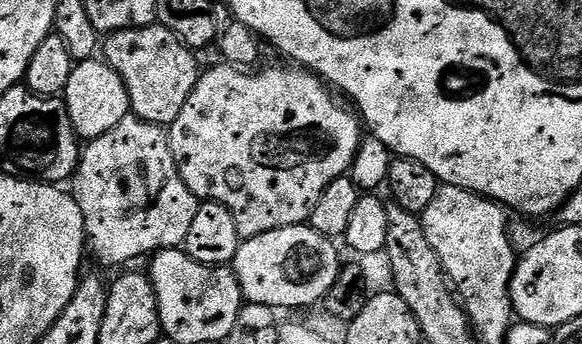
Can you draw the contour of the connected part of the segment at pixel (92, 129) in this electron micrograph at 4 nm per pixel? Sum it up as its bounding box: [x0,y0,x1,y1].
[65,58,131,142]

